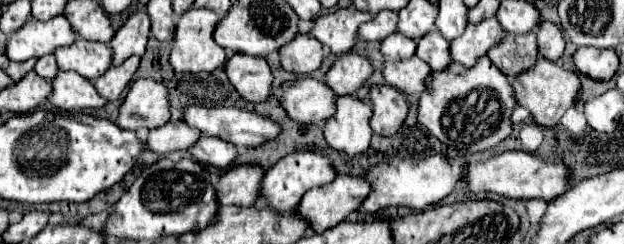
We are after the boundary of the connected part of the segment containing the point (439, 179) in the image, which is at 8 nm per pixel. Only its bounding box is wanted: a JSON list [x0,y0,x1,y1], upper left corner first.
[356,154,464,216]

